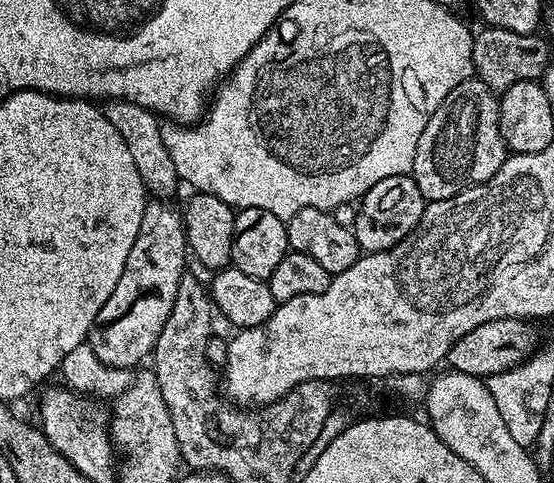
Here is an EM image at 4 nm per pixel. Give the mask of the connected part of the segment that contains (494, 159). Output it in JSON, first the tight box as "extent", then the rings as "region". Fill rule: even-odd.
{"extent":[409,79,508,202],"region":[[[468,79],[453,87],[441,107],[433,111],[429,123],[425,123],[409,176],[417,183],[424,202],[440,201],[455,197],[470,185],[493,179],[508,155],[507,144],[501,139],[499,97],[485,83]]]}

